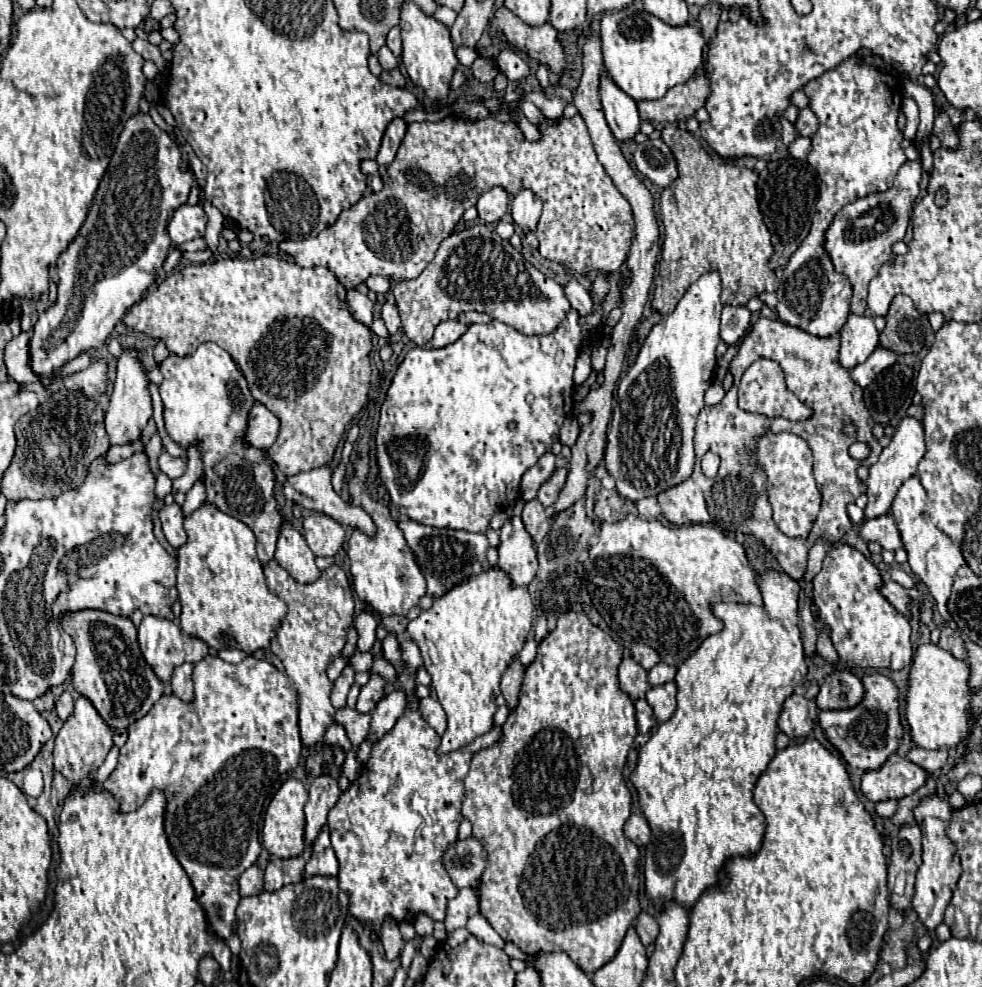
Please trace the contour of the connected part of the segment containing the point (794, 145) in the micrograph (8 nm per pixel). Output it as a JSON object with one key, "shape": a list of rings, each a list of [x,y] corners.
{"shape":[[[798,137],[796,141],[792,141],[788,145],[788,153],[796,159],[806,159],[808,151],[810,151],[810,139],[808,137]]]}

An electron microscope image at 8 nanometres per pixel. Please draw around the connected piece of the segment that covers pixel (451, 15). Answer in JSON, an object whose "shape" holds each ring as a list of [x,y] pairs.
{"shape":[[[438,7],[436,13],[434,13],[434,19],[436,19],[436,21],[442,21],[442,25],[450,27],[450,25],[454,25],[456,13],[454,13],[452,9],[448,9],[448,7]]]}

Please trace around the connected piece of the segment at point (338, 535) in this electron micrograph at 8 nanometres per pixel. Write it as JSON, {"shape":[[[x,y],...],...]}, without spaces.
{"shape":[[[312,513],[304,519],[304,537],[314,555],[336,555],[344,543],[344,529],[324,513]]]}

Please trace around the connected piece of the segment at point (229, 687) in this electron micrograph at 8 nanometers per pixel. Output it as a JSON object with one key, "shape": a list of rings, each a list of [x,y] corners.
{"shape":[[[206,655],[194,665],[192,679],[192,703],[182,703],[168,691],[152,705],[146,717],[128,727],[128,741],[120,749],[118,765],[102,785],[118,799],[120,811],[138,809],[154,787],[170,793],[164,821],[170,847],[192,881],[198,901],[212,925],[210,929],[218,937],[228,939],[232,927],[236,927],[234,911],[240,901],[238,877],[256,863],[262,849],[258,831],[264,809],[280,787],[278,775],[292,771],[300,761],[298,697],[284,671],[278,671],[270,661],[256,659],[254,655],[244,657],[238,665]]]}

